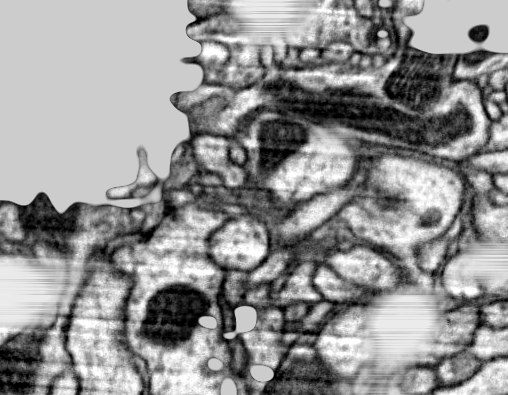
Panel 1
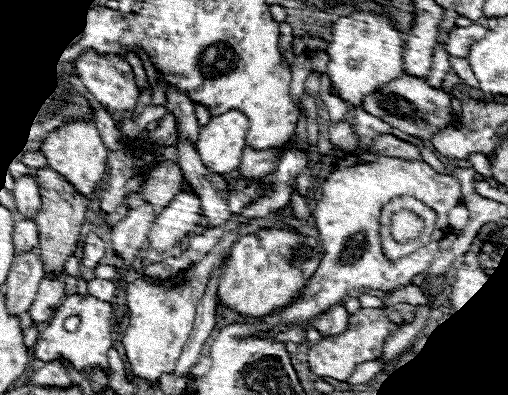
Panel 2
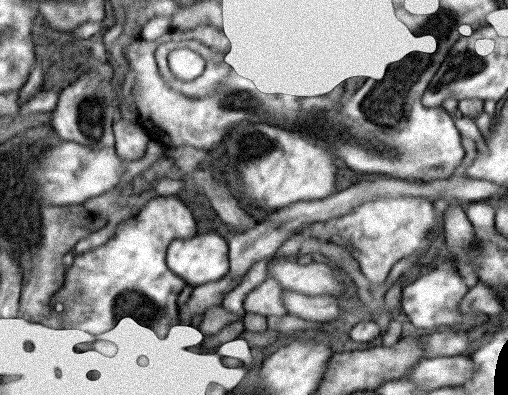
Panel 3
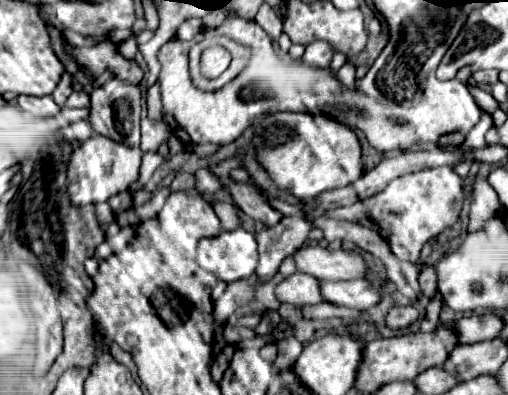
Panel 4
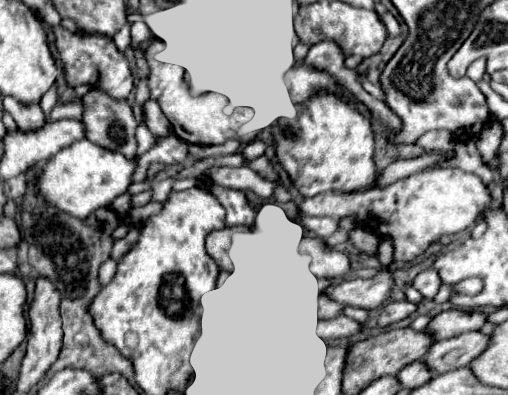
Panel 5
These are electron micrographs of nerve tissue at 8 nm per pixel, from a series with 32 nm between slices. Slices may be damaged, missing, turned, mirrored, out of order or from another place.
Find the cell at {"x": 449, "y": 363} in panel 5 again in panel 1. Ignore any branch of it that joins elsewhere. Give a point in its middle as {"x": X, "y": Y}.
{"x": 489, "y": 344}

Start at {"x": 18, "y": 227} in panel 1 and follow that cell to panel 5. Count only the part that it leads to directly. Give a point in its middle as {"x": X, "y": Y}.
{"x": 8, "y": 235}

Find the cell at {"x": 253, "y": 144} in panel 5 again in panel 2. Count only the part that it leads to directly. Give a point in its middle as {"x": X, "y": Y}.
{"x": 300, "y": 209}

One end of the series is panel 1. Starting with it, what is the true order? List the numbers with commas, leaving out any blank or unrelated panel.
1, 3, 4, 2, 5

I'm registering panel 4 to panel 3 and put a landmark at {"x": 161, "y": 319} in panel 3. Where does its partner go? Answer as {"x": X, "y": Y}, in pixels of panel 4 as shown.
{"x": 198, "y": 315}

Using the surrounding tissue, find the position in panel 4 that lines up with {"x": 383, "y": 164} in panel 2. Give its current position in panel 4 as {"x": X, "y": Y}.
{"x": 171, "y": 110}

